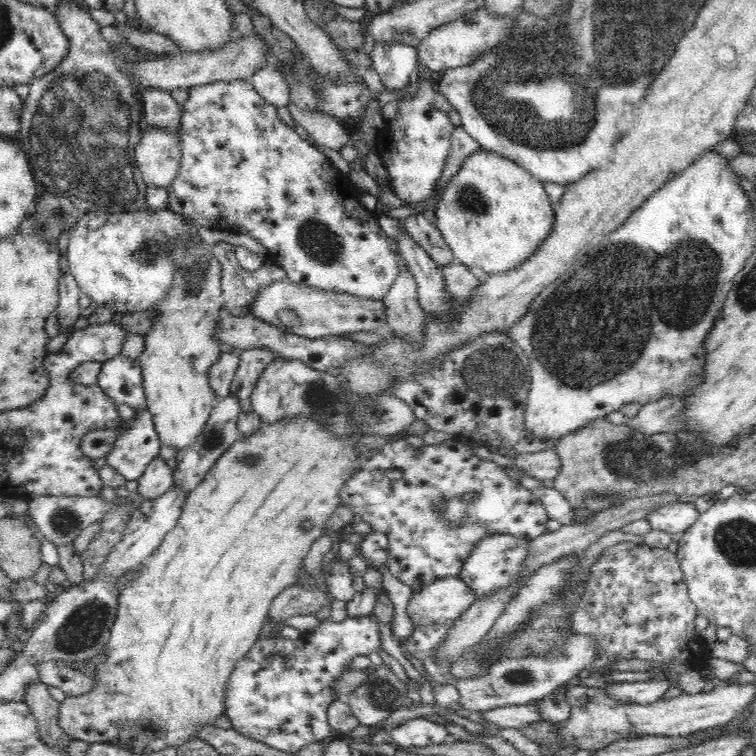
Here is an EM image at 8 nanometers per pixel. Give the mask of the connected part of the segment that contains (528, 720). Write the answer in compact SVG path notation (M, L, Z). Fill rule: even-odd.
M535 701L523 705L505 706L483 711L483 718L500 728L516 728L520 730L523 726L540 722L543 720Z

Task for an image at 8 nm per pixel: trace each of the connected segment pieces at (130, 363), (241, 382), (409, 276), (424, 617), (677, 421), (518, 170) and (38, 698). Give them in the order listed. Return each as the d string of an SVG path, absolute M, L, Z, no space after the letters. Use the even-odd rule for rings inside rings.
M120 353L110 360L103 361L97 384L115 402L146 410L142 374L139 359L128 358Z
M252 347L240 352L239 365L230 386L230 395L236 395L238 400L250 398L264 368L273 360L276 360L276 353L270 349Z
M409 267L400 268L398 278L383 298L386 320L393 336L418 344L426 334L426 317L417 297L417 282Z
M460 576L445 577L424 585L408 601L406 612L414 627L455 621L476 600Z
M660 398L641 407L634 418L625 417L624 425L644 434L684 431L686 405L682 398Z
M482 148L468 156L458 174L447 182L435 214L436 227L451 248L454 259L469 268L477 266L484 274L502 274L518 268L550 236L556 220L553 202L542 182L512 160Z
M41 680L32 683L26 689L25 703L30 707L29 711L36 717L39 736L45 745L66 748L73 738L60 728L58 716L61 702L52 698L48 687Z

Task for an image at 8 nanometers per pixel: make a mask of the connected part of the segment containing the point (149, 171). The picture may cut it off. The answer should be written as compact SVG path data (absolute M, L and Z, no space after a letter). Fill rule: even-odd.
M149 126L142 130L134 158L148 187L168 188L180 170L181 133Z

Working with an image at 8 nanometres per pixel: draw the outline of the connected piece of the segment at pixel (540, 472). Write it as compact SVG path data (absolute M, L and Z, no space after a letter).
M556 449L524 453L515 457L518 470L536 478L536 480L553 479L560 472L561 460Z

